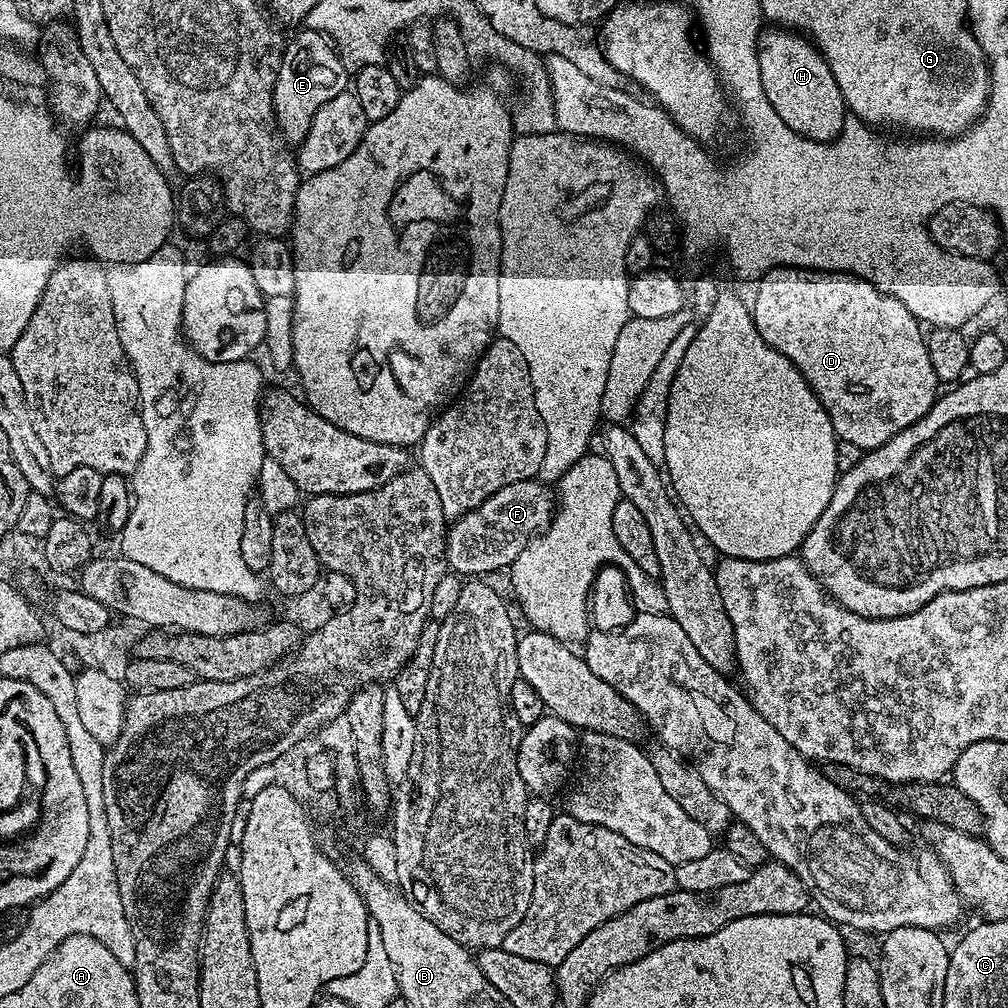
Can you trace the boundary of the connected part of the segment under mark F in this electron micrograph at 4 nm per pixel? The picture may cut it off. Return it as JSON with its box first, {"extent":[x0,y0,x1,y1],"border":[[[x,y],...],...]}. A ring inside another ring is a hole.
{"extent":[444,479,556,578],"border":[[[539,479],[502,486],[502,490],[490,494],[482,506],[451,521],[444,551],[447,567],[461,578],[484,578],[489,575],[487,572],[511,569],[514,558],[552,523],[556,508],[553,489]]]}

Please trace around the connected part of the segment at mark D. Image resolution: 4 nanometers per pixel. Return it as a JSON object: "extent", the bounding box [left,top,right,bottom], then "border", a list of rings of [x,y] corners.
{"extent":[750,268,938,450],"border":[[[771,268],[765,276],[760,277],[755,288],[756,297],[750,300],[750,307],[754,322],[758,326],[758,334],[762,334],[762,338],[766,338],[768,345],[778,350],[778,354],[790,358],[790,362],[794,362],[802,378],[806,378],[810,390],[814,390],[814,394],[828,412],[830,422],[836,431],[837,441],[845,440],[865,450],[877,448],[890,442],[894,434],[918,422],[918,418],[922,418],[928,413],[930,406],[934,406],[934,402],[938,399],[938,391],[936,392],[938,381],[934,374],[934,366],[930,366],[926,332],[920,321],[914,318],[914,314],[910,314],[910,310],[906,310],[906,306],[898,302],[898,298],[890,298],[890,294],[882,294],[882,290],[878,290],[873,284],[857,276],[845,276],[842,272],[817,272],[810,268]]]}

